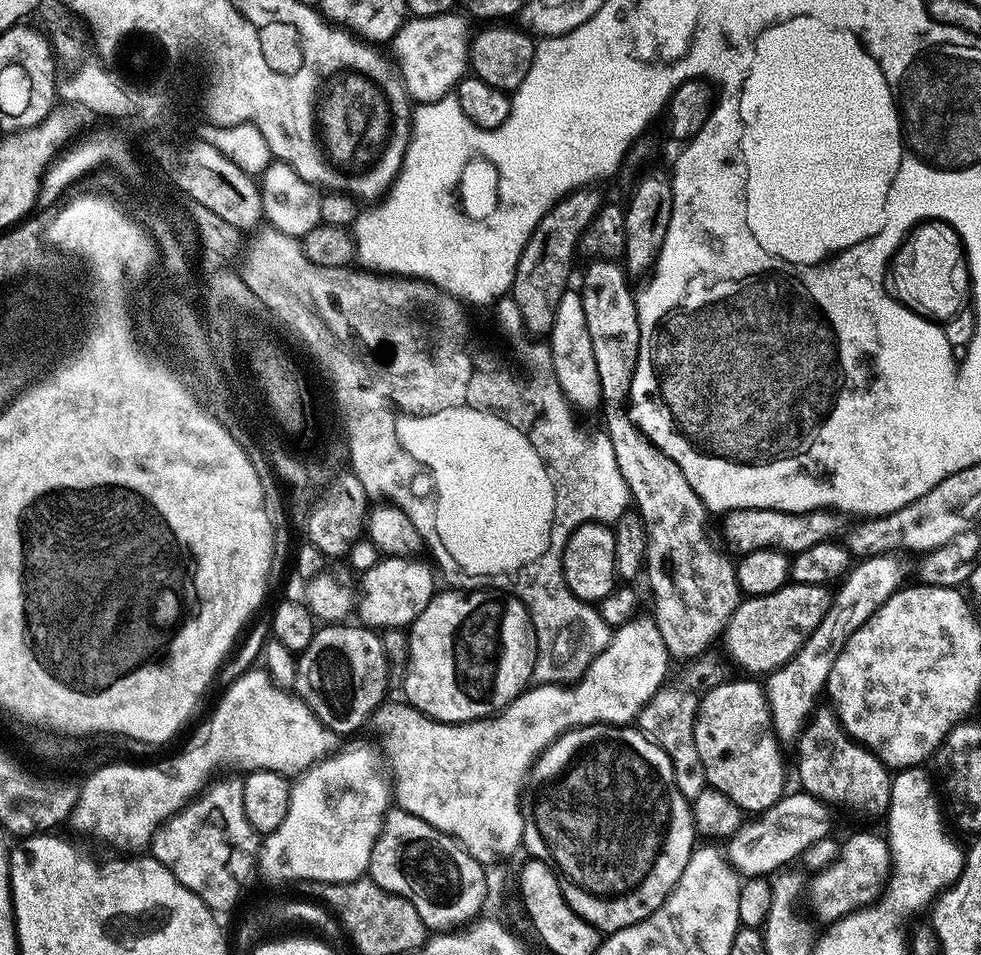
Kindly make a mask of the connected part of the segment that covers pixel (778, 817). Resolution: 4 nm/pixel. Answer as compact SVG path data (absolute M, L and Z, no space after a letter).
M796 790L793 796L785 794L774 806L745 819L740 828L727 838L726 859L744 878L779 873L783 864L791 860L799 861L812 843L829 835L828 812L829 805L822 800L815 800L808 792Z

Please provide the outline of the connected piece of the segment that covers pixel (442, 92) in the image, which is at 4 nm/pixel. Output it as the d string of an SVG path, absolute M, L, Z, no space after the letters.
M463 15L417 16L404 21L390 41L391 59L409 97L416 102L440 100L464 79L470 68L469 21Z

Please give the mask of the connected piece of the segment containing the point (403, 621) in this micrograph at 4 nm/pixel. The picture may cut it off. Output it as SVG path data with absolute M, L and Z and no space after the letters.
M389 556L379 559L372 569L362 573L359 577L361 625L373 630L407 629L416 621L438 588L431 570L422 561L423 559L407 556Z

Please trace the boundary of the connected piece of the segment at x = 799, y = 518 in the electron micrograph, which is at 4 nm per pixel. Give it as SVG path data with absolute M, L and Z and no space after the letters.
M736 508L733 512L723 513L724 536L732 548L737 548L737 553L743 554L754 550L766 550L773 548L775 552L795 554L802 550L810 550L810 546L818 546L823 540L839 537L841 517L835 511L819 508L813 512L783 512L782 510L770 510L769 508Z

